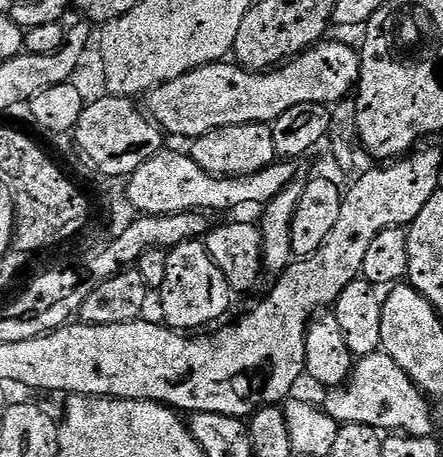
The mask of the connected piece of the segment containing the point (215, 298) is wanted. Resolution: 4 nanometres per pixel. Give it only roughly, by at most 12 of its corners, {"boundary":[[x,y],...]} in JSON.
{"boundary":[[201,240],[167,255],[164,323],[201,330],[231,289]]}

